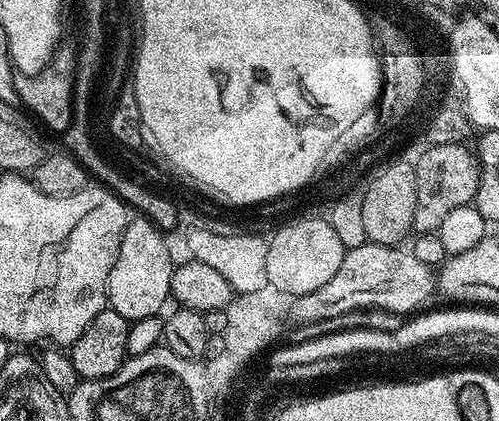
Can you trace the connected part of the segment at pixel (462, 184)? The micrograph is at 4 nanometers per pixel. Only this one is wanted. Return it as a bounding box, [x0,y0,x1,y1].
[413,143,479,234]

